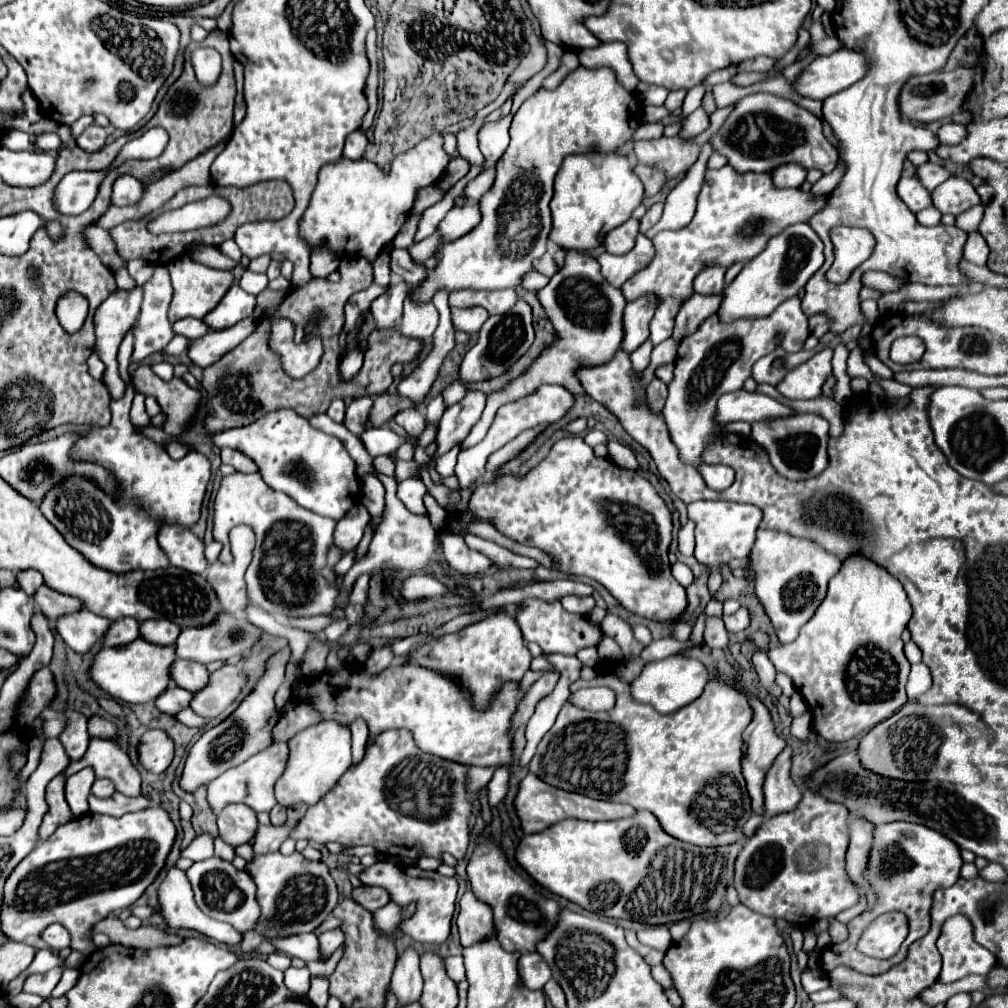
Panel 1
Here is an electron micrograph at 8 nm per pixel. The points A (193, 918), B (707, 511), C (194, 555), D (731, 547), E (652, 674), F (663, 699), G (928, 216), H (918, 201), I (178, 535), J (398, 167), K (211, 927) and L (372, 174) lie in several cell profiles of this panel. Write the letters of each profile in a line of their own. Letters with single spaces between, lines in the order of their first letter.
A K
B D
C I
E F
G
H
J L

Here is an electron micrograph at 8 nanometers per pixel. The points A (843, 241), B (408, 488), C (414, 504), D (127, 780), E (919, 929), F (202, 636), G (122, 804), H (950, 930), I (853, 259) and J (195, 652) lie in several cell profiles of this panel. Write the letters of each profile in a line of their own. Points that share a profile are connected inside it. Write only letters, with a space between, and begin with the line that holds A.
A I
B C
D
E
F J
G
H

